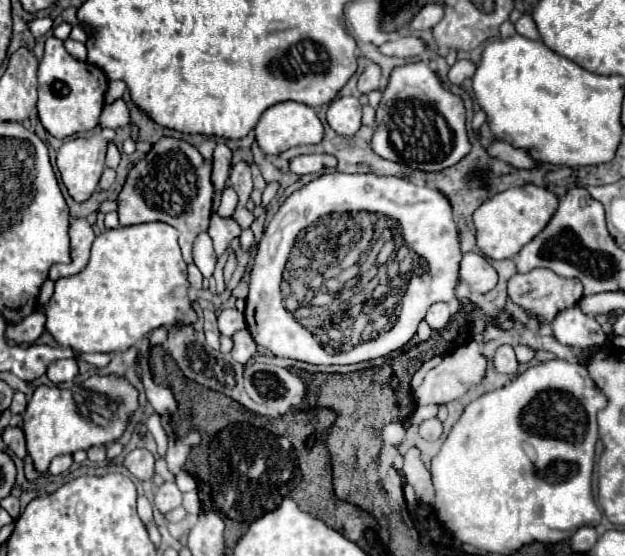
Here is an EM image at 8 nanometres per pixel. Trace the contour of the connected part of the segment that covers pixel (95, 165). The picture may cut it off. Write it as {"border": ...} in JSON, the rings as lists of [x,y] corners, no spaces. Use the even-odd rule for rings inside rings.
{"border":[[[103,128],[91,137],[77,137],[67,141],[57,153],[57,167],[61,179],[75,201],[87,201],[97,189],[99,177],[105,169],[105,153],[116,133]]]}

